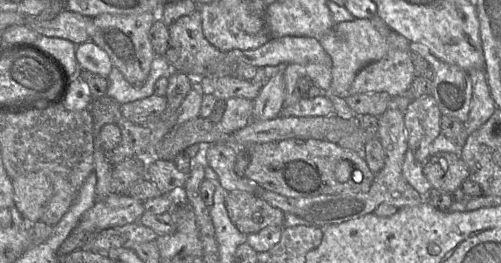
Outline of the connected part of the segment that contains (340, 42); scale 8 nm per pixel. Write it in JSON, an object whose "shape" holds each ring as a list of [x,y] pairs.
{"shape":[[[354,19],[336,24],[333,29],[319,39],[321,46],[332,60],[332,81],[330,91],[323,93],[345,98],[357,73],[365,66],[384,58],[391,49],[410,51],[409,41],[394,31],[383,36],[370,19]]]}

